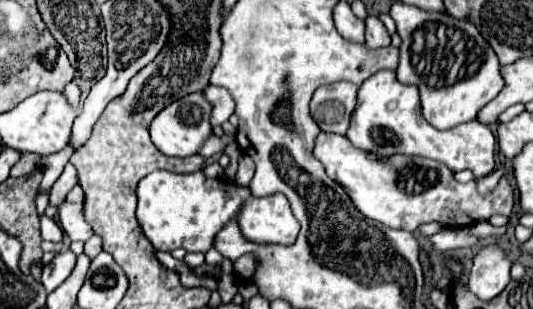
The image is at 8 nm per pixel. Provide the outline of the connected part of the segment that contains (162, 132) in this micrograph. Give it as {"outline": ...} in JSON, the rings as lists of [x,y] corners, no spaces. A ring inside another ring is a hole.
{"outline":[[[202,92],[190,94],[188,98],[172,102],[168,108],[164,108],[150,126],[150,136],[156,148],[166,156],[192,156],[200,150],[202,142],[210,136],[210,104],[204,102]]]}

